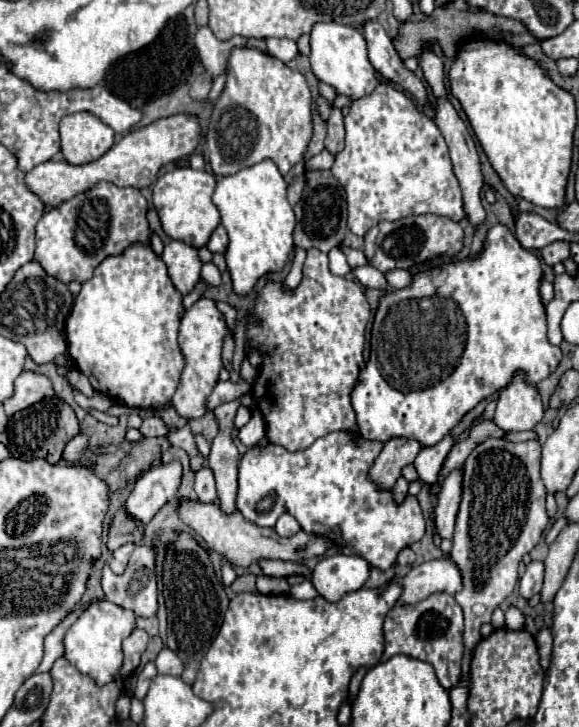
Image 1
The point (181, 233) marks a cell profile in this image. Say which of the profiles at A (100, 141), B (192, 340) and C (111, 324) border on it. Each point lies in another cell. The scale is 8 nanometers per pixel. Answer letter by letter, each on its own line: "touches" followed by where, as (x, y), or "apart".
A: apart
B: apart
C: apart

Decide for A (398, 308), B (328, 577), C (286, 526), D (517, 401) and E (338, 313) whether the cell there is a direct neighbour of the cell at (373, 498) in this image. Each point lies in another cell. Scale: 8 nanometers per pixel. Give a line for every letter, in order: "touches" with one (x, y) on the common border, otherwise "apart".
A: touches (368, 439)
B: touches (358, 555)
C: touches (290, 515)
D: apart
E: touches (311, 443)

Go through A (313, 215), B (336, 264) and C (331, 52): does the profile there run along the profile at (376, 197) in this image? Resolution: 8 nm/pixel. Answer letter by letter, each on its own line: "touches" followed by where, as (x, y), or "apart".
A: touches (345, 195)
B: apart
C: touches (368, 94)

